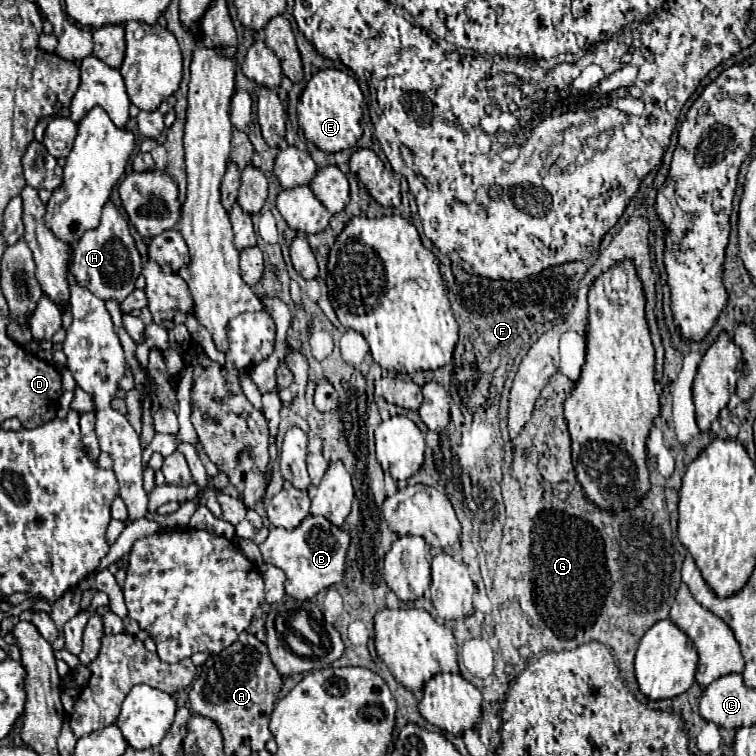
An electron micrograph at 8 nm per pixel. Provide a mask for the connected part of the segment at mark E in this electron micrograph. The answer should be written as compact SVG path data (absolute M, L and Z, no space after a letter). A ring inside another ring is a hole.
M332 68L320 70L318 74L312 76L312 80L308 82L296 106L298 126L302 128L304 136L310 142L314 142L322 152L328 152L328 154L342 152L346 148L352 148L362 136L362 126L360 126L362 102L364 102L364 96L360 92L360 86L350 74L342 70L332 70Z

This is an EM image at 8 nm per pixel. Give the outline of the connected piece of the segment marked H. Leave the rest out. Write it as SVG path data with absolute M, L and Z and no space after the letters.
M106 202L102 208L102 220L98 228L86 230L84 236L74 246L72 274L82 286L86 286L98 298L102 300L116 298L118 302L122 302L134 290L134 282L140 276L140 270L142 258L134 246L128 222L112 202Z

